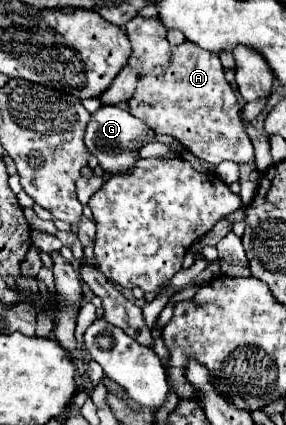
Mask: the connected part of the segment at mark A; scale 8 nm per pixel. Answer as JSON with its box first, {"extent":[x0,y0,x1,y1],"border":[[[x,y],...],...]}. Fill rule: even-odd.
{"extent":[128,42,256,162],"border":[[[184,42],[182,46],[172,48],[172,62],[166,72],[154,70],[152,74],[142,76],[128,104],[130,114],[146,122],[156,134],[174,136],[186,150],[204,162],[256,162],[254,146],[240,122],[236,94],[224,76],[220,58],[192,42]]]}

